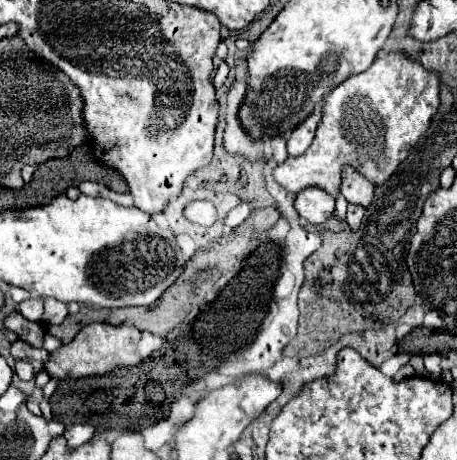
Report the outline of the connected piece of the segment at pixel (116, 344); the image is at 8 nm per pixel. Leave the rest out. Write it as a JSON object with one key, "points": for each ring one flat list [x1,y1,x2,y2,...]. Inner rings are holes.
{"points":[[88,324,74,336,72,342,62,344,58,350,50,352,50,358,44,362,44,372,54,380,78,380,88,376,100,376,122,366,138,366,142,362,138,354,138,340,140,330,132,324]]}

